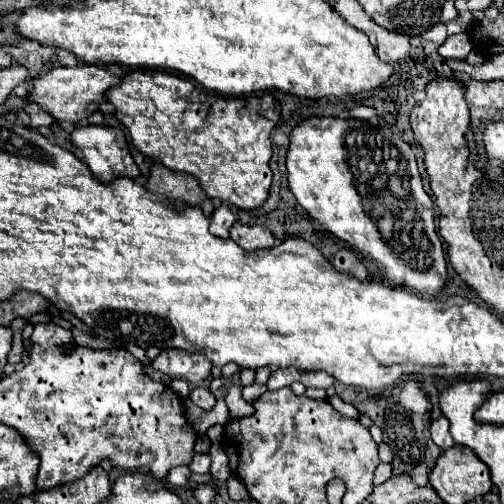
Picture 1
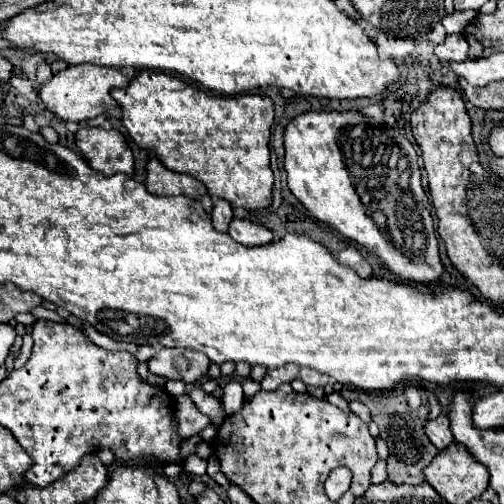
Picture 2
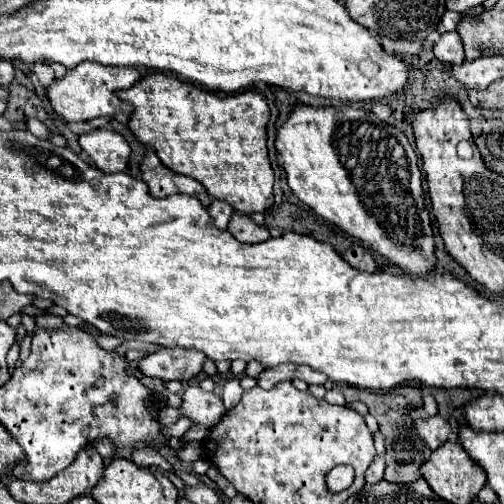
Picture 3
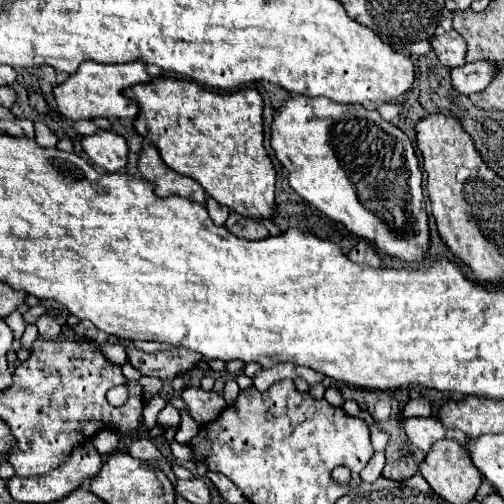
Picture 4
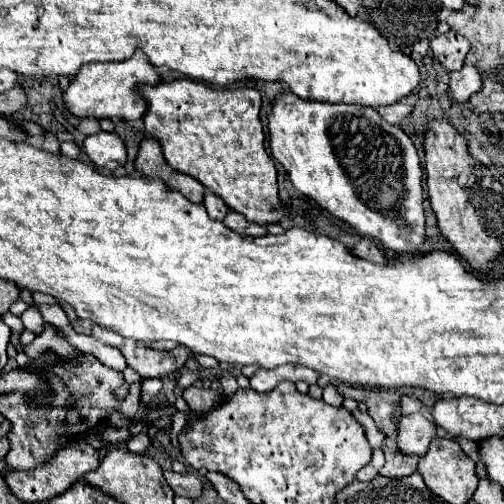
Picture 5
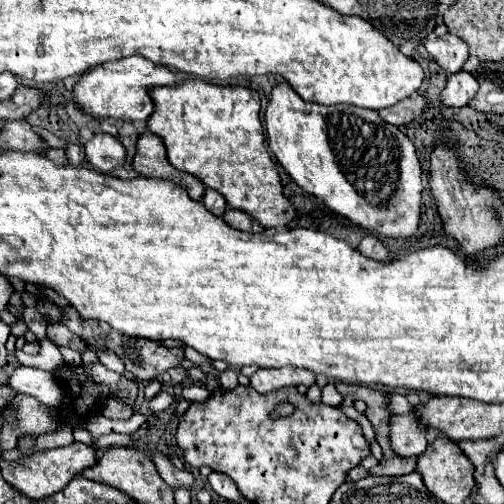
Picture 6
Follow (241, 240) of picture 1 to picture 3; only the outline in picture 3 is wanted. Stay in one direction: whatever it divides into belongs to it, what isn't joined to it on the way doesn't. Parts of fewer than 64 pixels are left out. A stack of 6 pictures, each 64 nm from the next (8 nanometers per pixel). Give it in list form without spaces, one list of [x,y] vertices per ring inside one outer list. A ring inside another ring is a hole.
[[[238,212],[232,214],[230,224],[228,224],[228,232],[238,240],[238,242],[266,242],[270,238],[270,232],[264,226],[258,226],[256,222],[252,222],[248,216],[242,216]]]

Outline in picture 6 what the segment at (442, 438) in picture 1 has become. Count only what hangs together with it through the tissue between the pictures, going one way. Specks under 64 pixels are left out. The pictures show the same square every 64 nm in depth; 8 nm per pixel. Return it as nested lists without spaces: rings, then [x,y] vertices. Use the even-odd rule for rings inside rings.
[[[412,414],[390,418],[390,442],[398,456],[420,456],[428,446],[426,432],[420,432]]]

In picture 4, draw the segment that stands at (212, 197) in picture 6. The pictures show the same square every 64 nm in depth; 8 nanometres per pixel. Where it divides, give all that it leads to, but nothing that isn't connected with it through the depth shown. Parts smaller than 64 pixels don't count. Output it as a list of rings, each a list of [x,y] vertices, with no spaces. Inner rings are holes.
[[[208,198],[208,200],[206,200],[206,208],[208,208],[210,218],[212,218],[216,224],[224,226],[224,222],[226,222],[226,220],[228,220],[228,216],[230,216],[230,210],[228,210],[226,206],[218,204],[214,198]]]

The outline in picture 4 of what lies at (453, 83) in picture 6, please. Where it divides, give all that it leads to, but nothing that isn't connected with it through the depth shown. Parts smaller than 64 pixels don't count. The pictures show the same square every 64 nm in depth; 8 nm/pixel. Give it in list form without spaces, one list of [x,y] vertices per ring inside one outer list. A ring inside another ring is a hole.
[[[478,60],[472,64],[464,64],[460,68],[452,68],[452,84],[460,94],[482,92],[492,78],[498,74],[498,66],[490,60]]]

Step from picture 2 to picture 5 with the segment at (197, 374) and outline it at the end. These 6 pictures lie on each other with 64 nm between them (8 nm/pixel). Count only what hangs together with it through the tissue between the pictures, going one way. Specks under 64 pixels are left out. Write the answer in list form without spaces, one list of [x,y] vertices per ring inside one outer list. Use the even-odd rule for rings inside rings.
[[[130,340],[130,350],[122,352],[130,368],[134,368],[142,378],[164,378],[184,368],[184,364],[194,356],[188,348],[178,346],[170,352],[158,352],[142,342]]]

